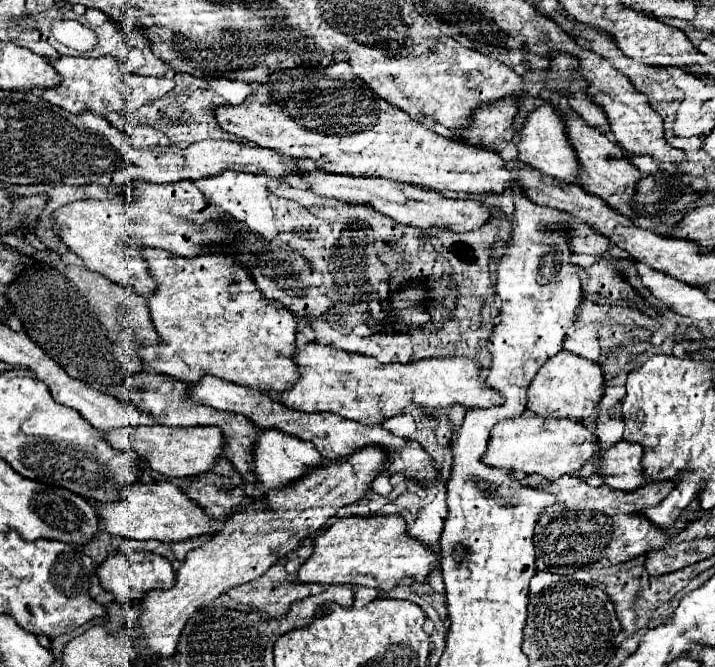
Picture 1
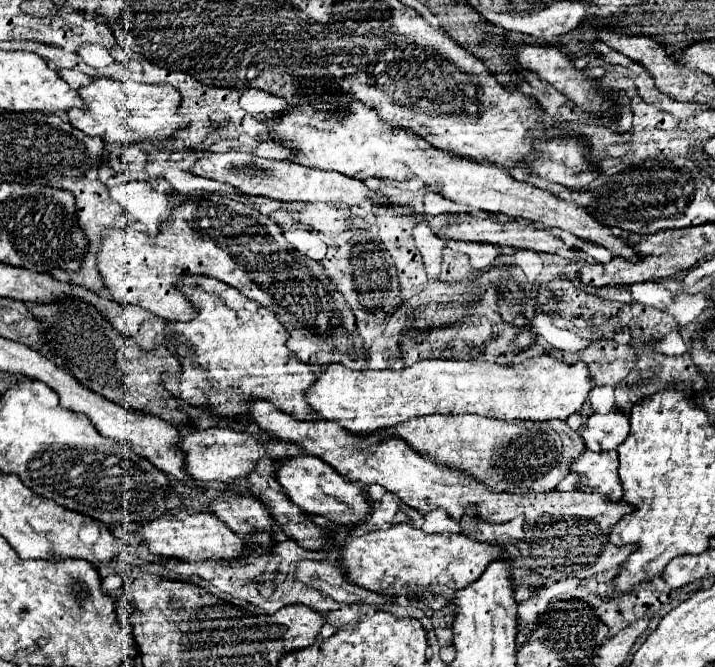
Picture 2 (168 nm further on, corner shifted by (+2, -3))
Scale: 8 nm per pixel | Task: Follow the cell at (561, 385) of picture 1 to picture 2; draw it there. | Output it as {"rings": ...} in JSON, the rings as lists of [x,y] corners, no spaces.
{"rings":[[[540,355],[524,359],[518,365],[498,365],[486,361],[456,361],[456,359],[422,359],[412,367],[394,371],[354,371],[346,369],[340,363],[330,363],[318,371],[316,383],[304,393],[306,403],[318,413],[318,417],[336,421],[340,427],[350,433],[364,435],[376,433],[378,429],[394,427],[402,421],[422,417],[422,415],[460,415],[476,413],[492,419],[530,419],[530,421],[548,421],[548,419],[566,419],[574,411],[580,411],[592,389],[590,373],[584,361],[572,365],[554,359],[552,355]]]}

